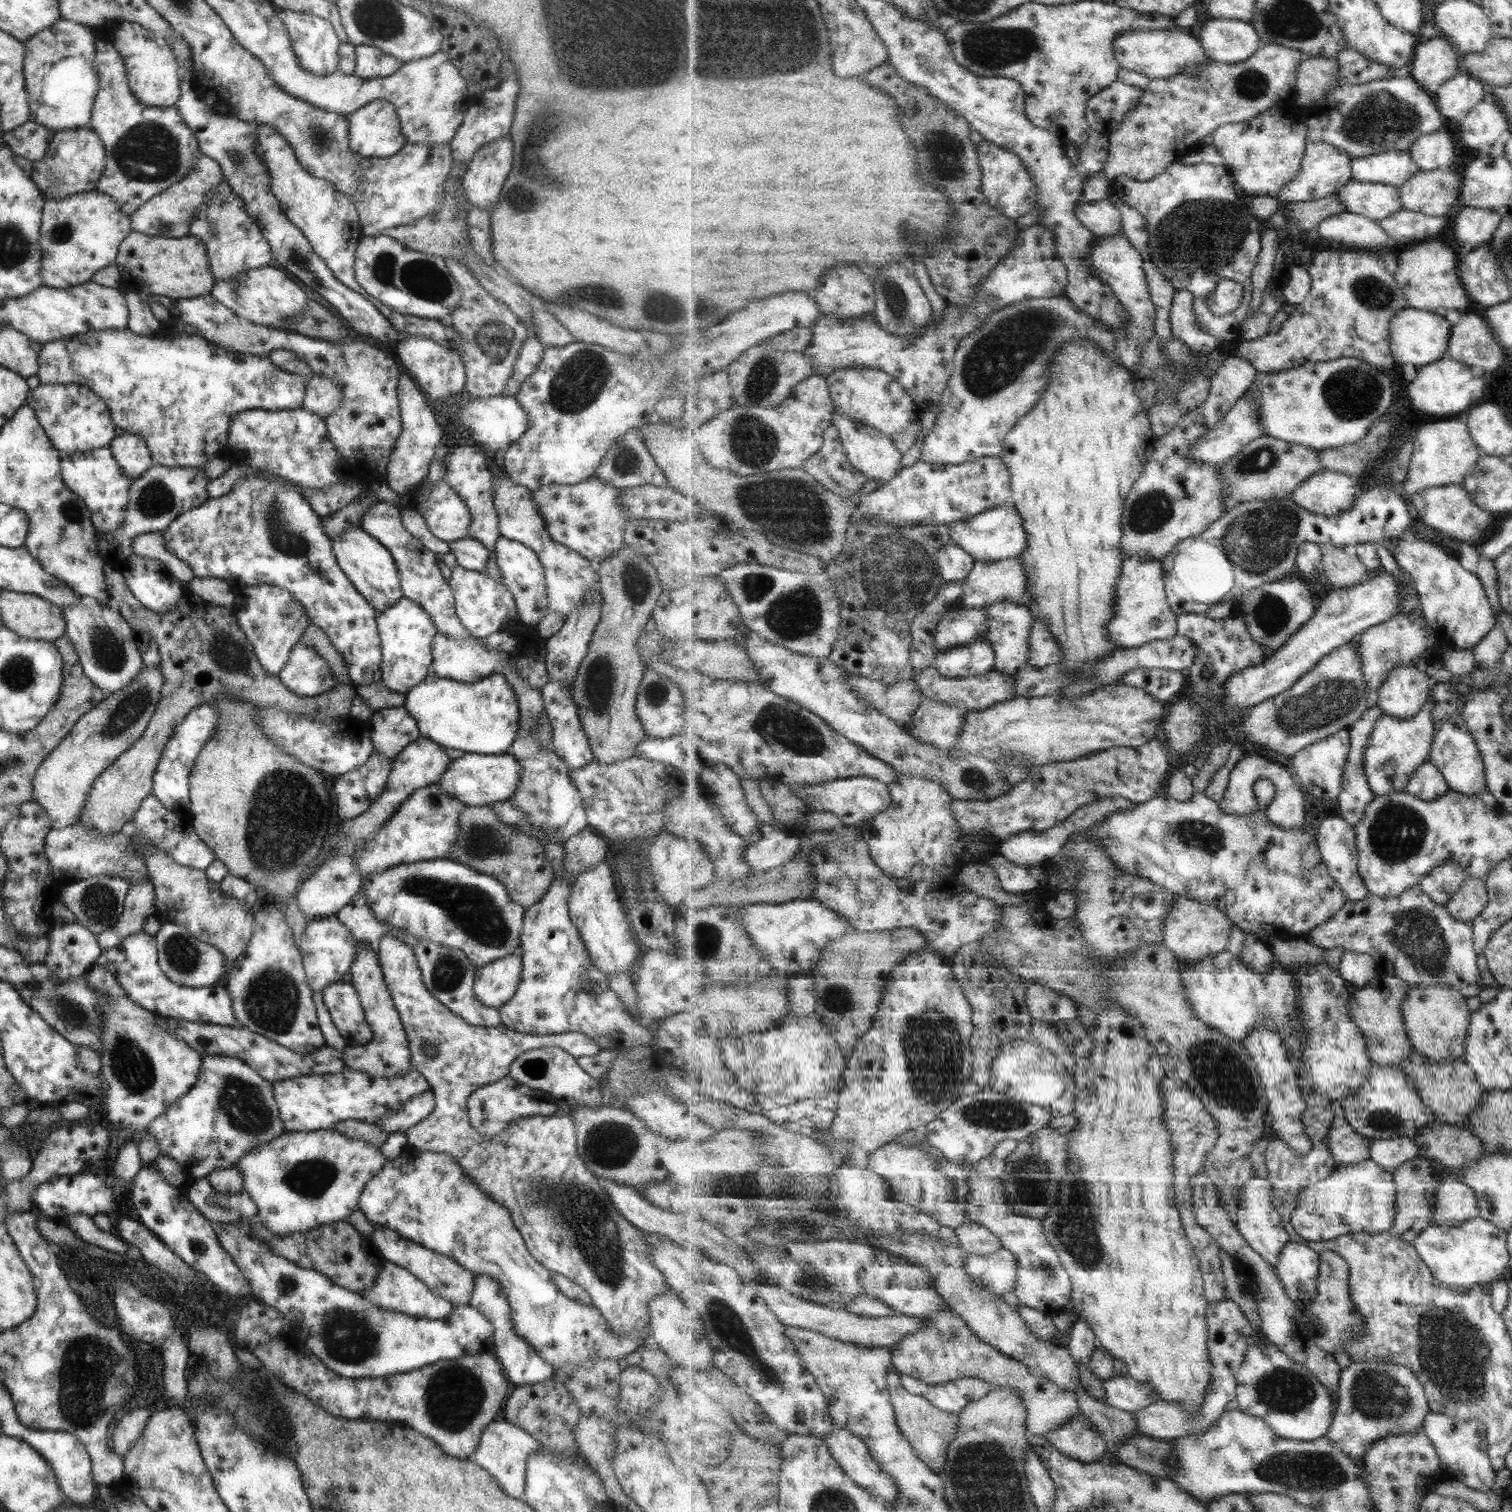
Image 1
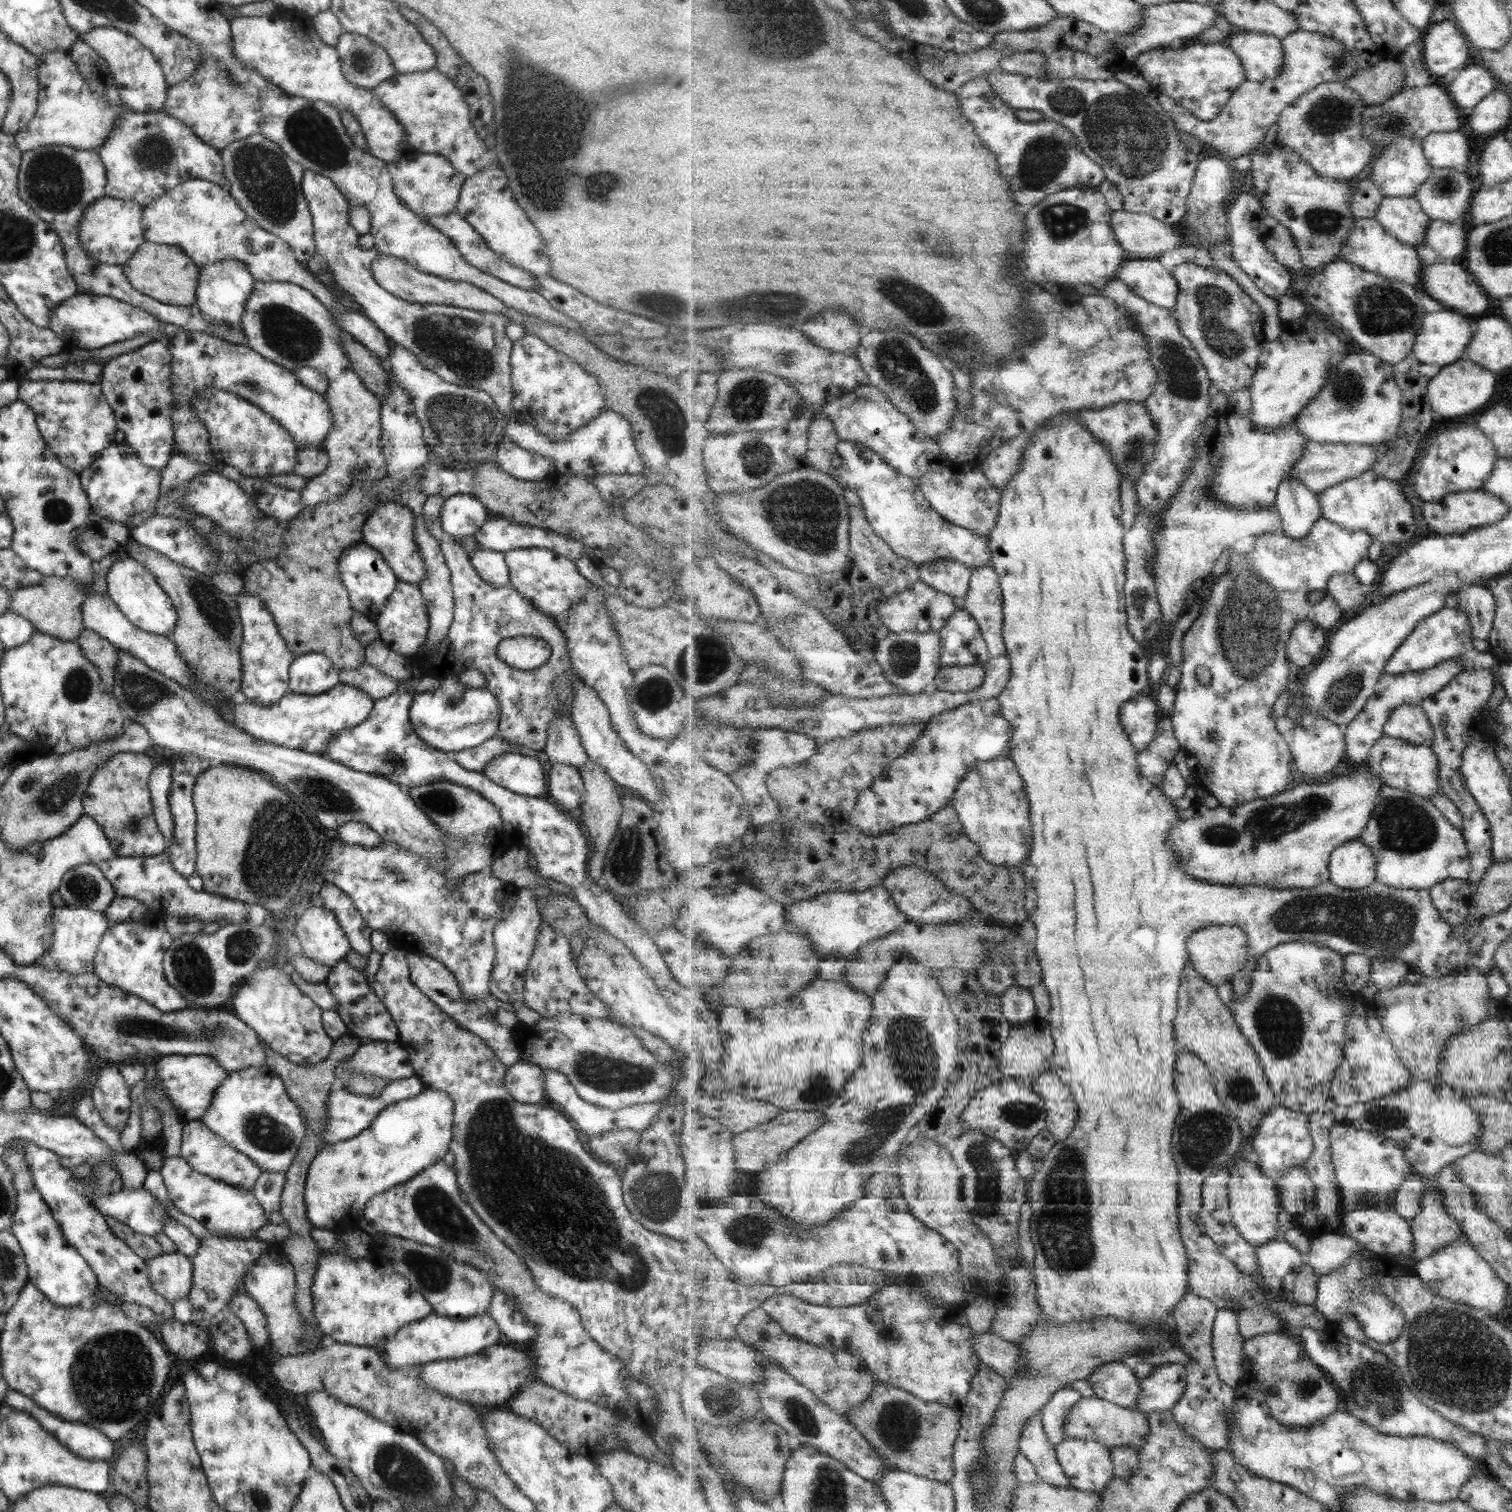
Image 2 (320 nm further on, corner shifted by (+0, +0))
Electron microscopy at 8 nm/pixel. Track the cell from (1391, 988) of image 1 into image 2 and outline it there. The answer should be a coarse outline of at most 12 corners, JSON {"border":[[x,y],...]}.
{"border":[[1485,973],[1381,990],[1372,1006],[1413,1080],[1488,1019]]}

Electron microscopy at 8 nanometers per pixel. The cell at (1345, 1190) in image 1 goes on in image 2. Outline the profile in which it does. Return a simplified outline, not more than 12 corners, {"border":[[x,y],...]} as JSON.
{"border":[[1394,1207],[1349,1211],[1349,1236],[1373,1253],[1411,1257],[1409,1220]]}

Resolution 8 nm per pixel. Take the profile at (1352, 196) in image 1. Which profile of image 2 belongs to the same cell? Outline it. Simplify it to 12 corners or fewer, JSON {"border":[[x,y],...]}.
{"border":[[1383,197],[1375,218],[1419,247],[1432,218],[1416,197]]}

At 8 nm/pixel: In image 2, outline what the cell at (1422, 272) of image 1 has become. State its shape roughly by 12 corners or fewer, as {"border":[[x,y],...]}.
{"border":[[1464,263],[1424,266],[1423,290],[1465,314],[1487,312]]}

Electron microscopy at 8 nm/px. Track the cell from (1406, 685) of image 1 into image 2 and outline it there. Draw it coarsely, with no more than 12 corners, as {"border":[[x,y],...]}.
{"border":[[1420,705],[1398,706],[1387,737],[1432,747],[1434,732]]}

